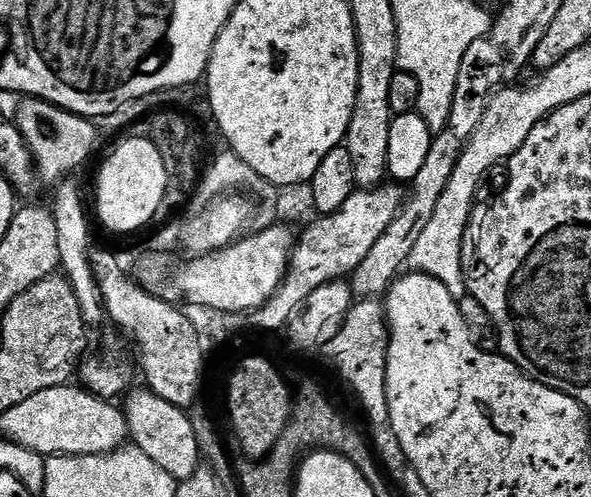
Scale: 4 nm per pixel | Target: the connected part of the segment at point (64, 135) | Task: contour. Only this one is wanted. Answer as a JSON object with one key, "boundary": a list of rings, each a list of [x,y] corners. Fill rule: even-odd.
{"boundary":[[[30,96],[25,101],[23,106],[21,103],[17,107],[16,125],[33,154],[41,181],[58,184],[63,179],[69,179],[74,174],[73,170],[84,165],[94,150],[94,141],[98,138],[94,131],[95,123],[45,98]]]}

